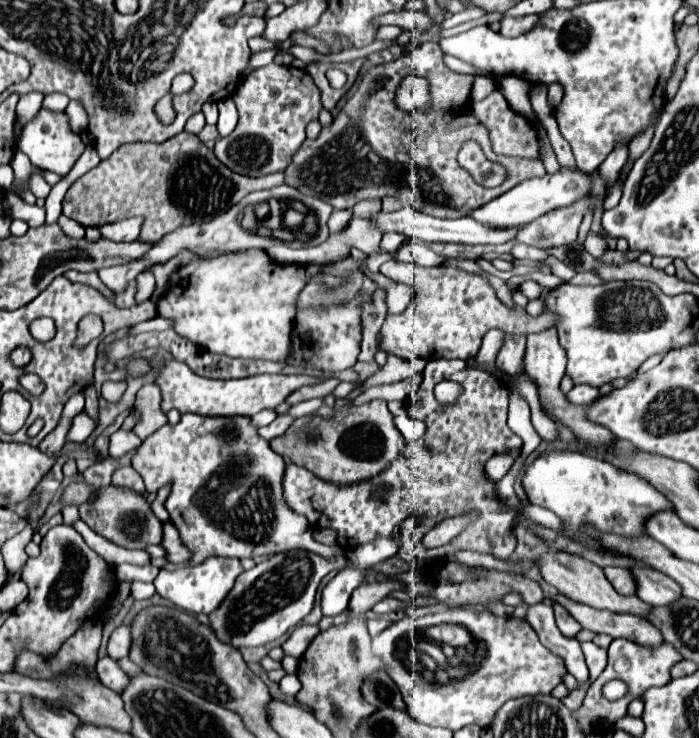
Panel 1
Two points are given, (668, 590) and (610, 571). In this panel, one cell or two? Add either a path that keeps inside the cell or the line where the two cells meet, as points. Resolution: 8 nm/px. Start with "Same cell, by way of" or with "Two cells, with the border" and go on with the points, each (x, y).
Two cells, with the border (630, 568), (633, 571), (635, 580), (637, 581), (636, 595)

